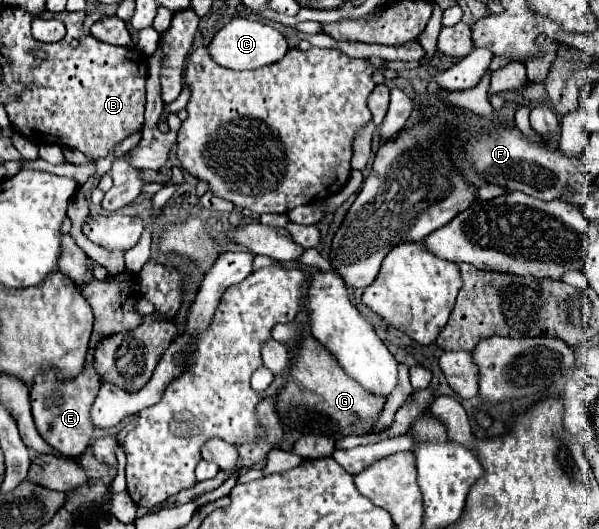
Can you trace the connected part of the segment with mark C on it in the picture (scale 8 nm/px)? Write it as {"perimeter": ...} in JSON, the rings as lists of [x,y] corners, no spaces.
{"perimeter":[[[233,18],[215,34],[215,38],[209,44],[209,50],[215,62],[219,62],[221,66],[227,66],[233,70],[255,70],[255,68],[279,62],[287,54],[289,44],[287,44],[287,38],[267,22]]]}

